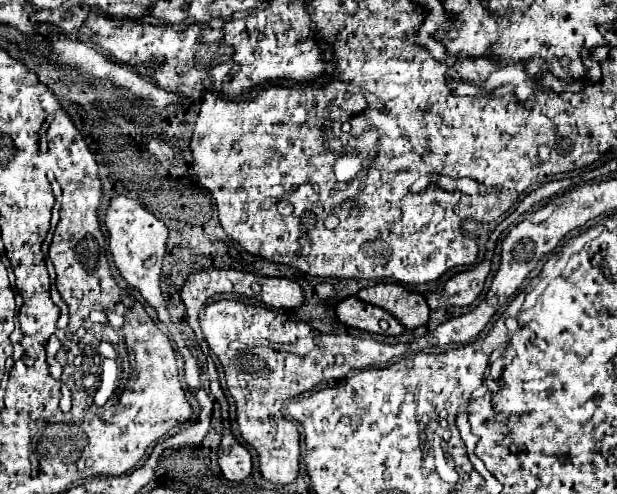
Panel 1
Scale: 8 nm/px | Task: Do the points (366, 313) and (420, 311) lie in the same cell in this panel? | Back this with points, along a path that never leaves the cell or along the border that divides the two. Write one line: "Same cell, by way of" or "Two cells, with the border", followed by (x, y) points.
Two cells, with the border (357, 295), (357, 298), (373, 304), (373, 306), (379, 306), (379, 308), (383, 308), (383, 310), (393, 314), (406, 329)

